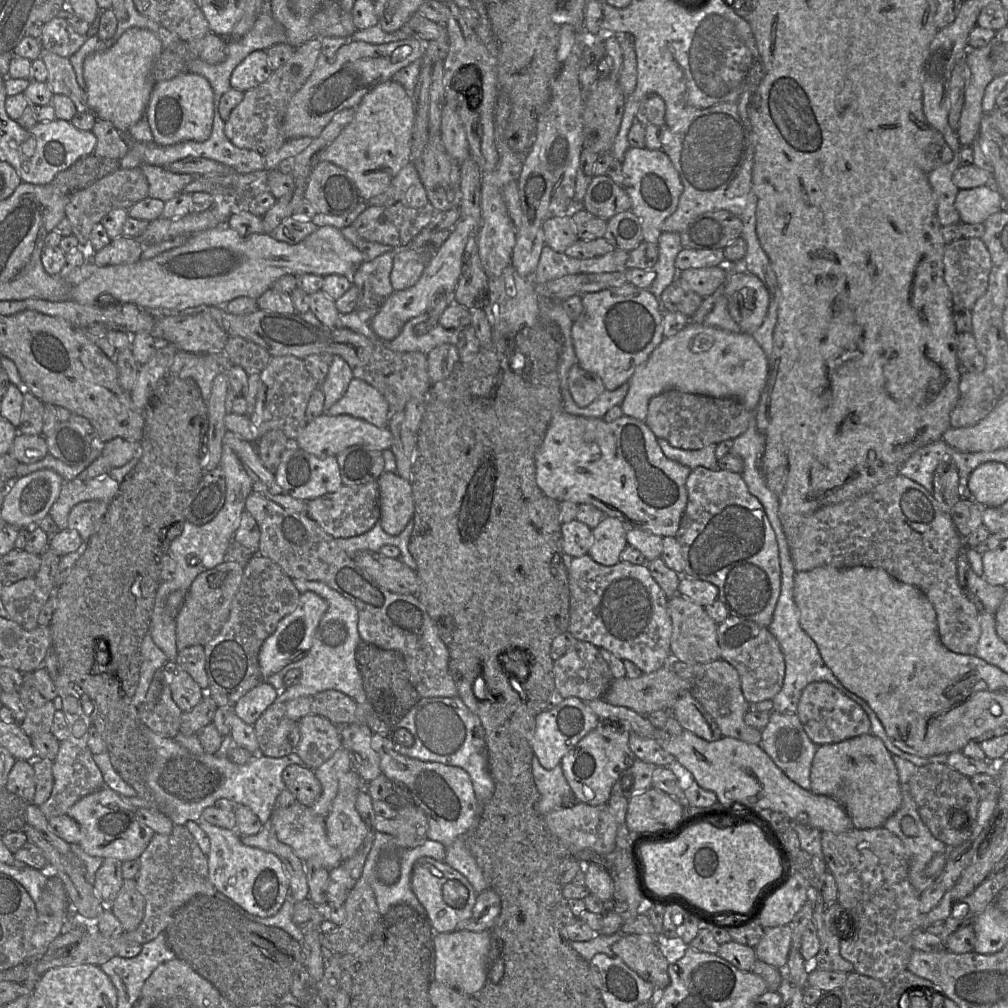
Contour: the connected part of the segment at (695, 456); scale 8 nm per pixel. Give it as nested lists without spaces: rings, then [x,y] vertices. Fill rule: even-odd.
[[[657,438],[657,443],[664,456],[690,469],[705,467],[710,470],[721,470],[715,457],[717,444],[712,444],[699,450],[683,450],[671,446],[666,440]]]

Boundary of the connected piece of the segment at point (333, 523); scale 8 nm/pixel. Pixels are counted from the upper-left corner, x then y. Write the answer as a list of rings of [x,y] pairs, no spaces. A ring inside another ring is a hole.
[[[377,481],[354,486],[344,486],[314,500],[308,501],[306,514],[328,535],[334,538],[350,538],[370,531],[379,523],[381,508],[380,491]]]

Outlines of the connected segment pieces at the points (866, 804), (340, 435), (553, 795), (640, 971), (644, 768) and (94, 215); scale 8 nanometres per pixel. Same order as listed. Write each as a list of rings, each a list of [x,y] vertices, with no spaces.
[[[872,733],[819,746],[811,766],[810,791],[836,799],[857,829],[883,826],[902,803],[899,775],[892,754]]]
[[[327,413],[307,423],[295,440],[299,448],[318,458],[336,457],[343,450],[355,445],[383,452],[391,448],[392,442],[393,436],[389,428],[381,429],[363,419],[349,415],[330,416]]]
[[[536,755],[532,758],[532,773],[540,797],[537,811],[546,815],[550,811],[563,807],[564,797],[575,796],[567,782],[561,764],[553,769],[545,769]]]
[[[625,934],[611,946],[615,956],[655,988],[664,990],[670,983],[667,959],[649,937]]]
[[[636,759],[633,765],[622,772],[612,788],[611,795],[629,799],[636,793],[652,788],[652,775],[656,765]]]
[[[140,167],[118,169],[96,181],[89,187],[69,193],[65,207],[66,219],[71,223],[73,235],[80,247],[87,247],[93,227],[111,210],[129,209],[137,202],[148,197],[149,184]]]

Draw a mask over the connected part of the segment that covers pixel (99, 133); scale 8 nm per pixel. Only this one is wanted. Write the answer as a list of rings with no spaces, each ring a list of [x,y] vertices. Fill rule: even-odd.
[[[96,119],[91,131],[97,139],[92,154],[114,160],[120,160],[127,154],[128,146],[124,141],[124,136],[111,122]]]

